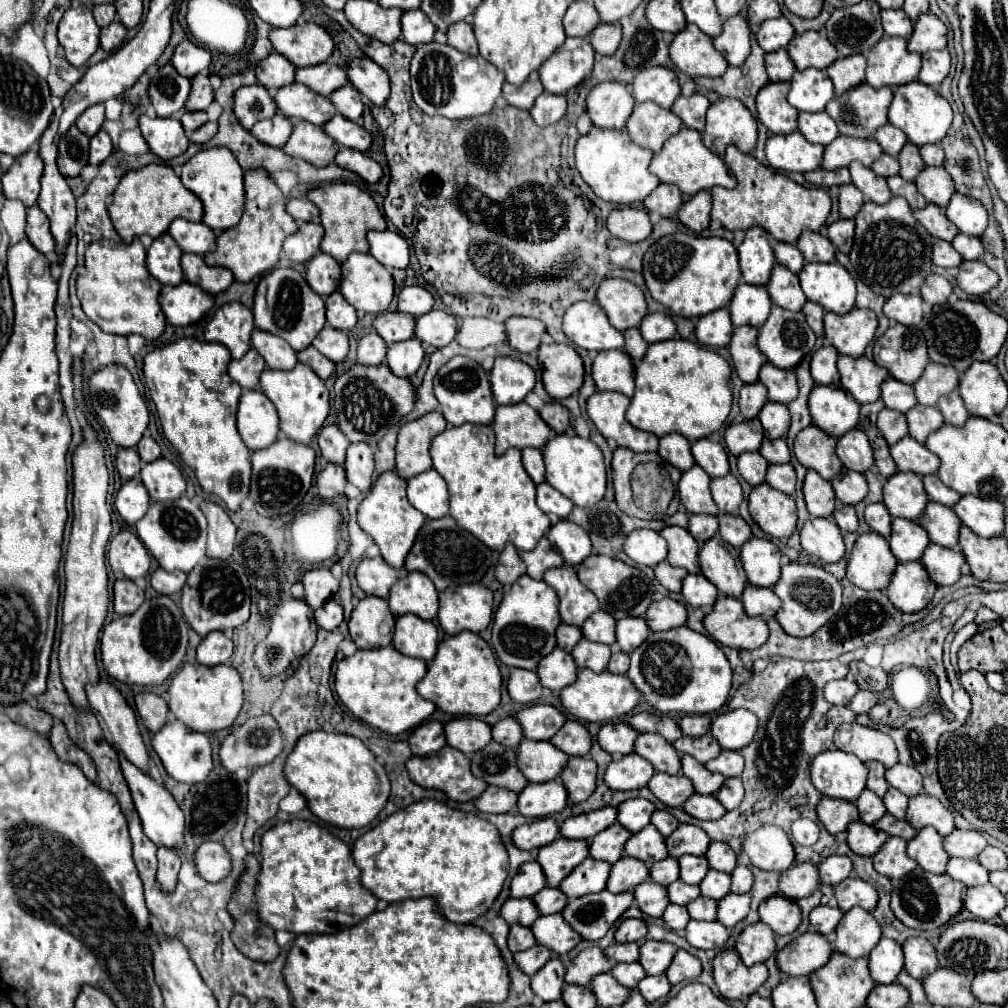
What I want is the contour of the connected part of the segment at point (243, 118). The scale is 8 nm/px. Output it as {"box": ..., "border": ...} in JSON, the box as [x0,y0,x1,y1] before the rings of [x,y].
{"box":[234,85,278,129],"border":[[[262,85],[242,87],[234,95],[234,113],[238,115],[238,121],[246,129],[250,129],[256,121],[270,119],[272,115],[276,115],[276,111],[278,111],[278,107],[274,105],[270,91]]]}

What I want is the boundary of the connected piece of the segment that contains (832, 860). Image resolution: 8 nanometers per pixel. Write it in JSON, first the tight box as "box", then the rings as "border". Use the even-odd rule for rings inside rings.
{"box":[818,855,854,885],"border":[[[830,855],[818,867],[820,867],[822,883],[826,883],[826,885],[838,885],[840,881],[848,879],[854,869],[850,857],[842,857],[842,855]]]}

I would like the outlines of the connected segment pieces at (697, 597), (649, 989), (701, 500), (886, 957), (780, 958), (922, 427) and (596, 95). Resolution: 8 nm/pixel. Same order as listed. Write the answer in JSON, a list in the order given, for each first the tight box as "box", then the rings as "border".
[{"box":[682,575,718,607],"border":[[[688,575],[682,585],[682,595],[694,607],[712,607],[716,603],[718,589],[704,575]]]},{"box":[638,973,670,1003],"border":[[[662,973],[662,975],[648,975],[648,977],[644,977],[640,983],[638,983],[638,989],[640,989],[640,993],[644,995],[644,999],[648,1001],[648,1003],[652,1003],[652,1001],[658,1001],[658,999],[664,999],[668,993],[670,993],[670,981],[668,981],[668,977]]]},{"box":[678,465,718,515],"border":[[[694,465],[692,469],[682,473],[682,479],[678,483],[678,495],[688,513],[718,515],[718,505],[714,503],[710,493],[710,475],[706,475],[702,467]]]},{"box":[868,937,904,984],"border":[[[882,937],[880,943],[870,951],[868,965],[870,975],[876,984],[894,983],[904,967],[902,947],[894,939]]]},{"box":[776,933,834,977],"border":[[[804,933],[798,935],[792,943],[788,943],[782,951],[778,951],[776,961],[782,973],[798,977],[810,975],[818,967],[826,965],[832,953],[834,949],[822,933]]]},{"box":[906,405,944,443],"border":[[[916,405],[906,413],[908,419],[908,429],[910,435],[924,443],[928,439],[928,435],[932,431],[938,431],[944,425],[944,417],[938,411],[938,407],[924,407],[924,405]]]},{"box":[586,81,634,129],"border":[[[608,81],[608,83],[600,83],[598,87],[594,87],[594,91],[590,91],[586,103],[588,103],[588,115],[590,115],[592,123],[598,127],[606,127],[606,129],[624,129],[626,119],[634,111],[634,99],[632,99],[630,87],[626,83],[618,83],[618,81]]]}]

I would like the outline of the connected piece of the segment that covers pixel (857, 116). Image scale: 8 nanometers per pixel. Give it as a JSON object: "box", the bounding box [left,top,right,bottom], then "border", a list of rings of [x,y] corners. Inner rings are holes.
{"box":[826,83,892,139],"border":[[[862,83],[846,95],[834,97],[826,105],[826,113],[836,121],[842,135],[872,139],[876,129],[888,123],[888,107],[892,103],[892,89],[880,87],[874,89],[868,83]]]}

